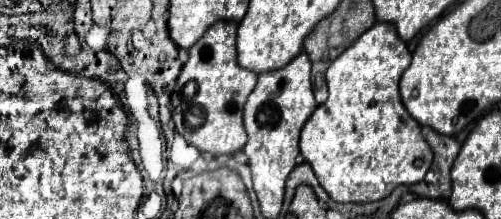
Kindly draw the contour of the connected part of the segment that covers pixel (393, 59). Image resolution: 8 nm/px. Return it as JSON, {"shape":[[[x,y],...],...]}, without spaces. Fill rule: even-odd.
{"shape":[[[377,21],[371,29],[367,29],[353,45],[349,45],[349,47],[329,65],[327,75],[325,75],[327,87],[329,87],[329,97],[327,97],[327,101],[325,101],[323,105],[319,105],[319,107],[313,111],[313,115],[311,115],[311,117],[307,119],[307,123],[303,125],[299,139],[299,154],[305,157],[307,163],[311,163],[311,167],[313,167],[313,171],[315,171],[315,175],[317,175],[321,187],[329,193],[329,197],[331,197],[333,201],[337,201],[337,203],[367,203],[367,201],[379,201],[379,199],[387,197],[397,185],[413,185],[413,183],[419,183],[419,181],[423,179],[423,175],[429,171],[431,161],[433,161],[433,151],[431,151],[431,147],[427,147],[427,141],[425,141],[425,137],[421,135],[419,123],[417,123],[415,119],[411,119],[411,115],[405,111],[403,101],[401,101],[401,95],[399,95],[399,79],[401,79],[403,71],[409,67],[409,63],[411,63],[411,53],[409,53],[409,49],[407,49],[405,41],[397,35],[395,25],[393,25],[393,23],[385,23],[385,21]],[[417,159],[423,159],[423,165],[415,165]]]}

